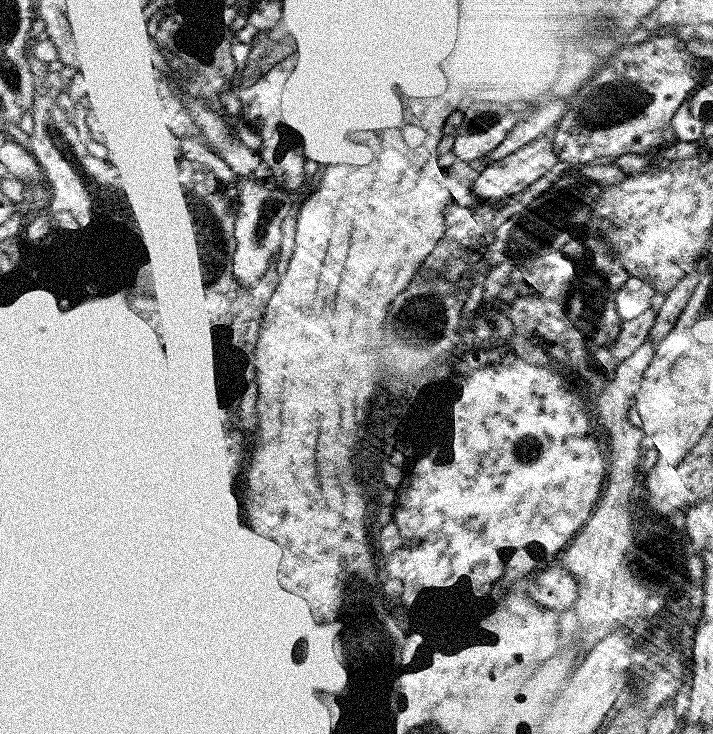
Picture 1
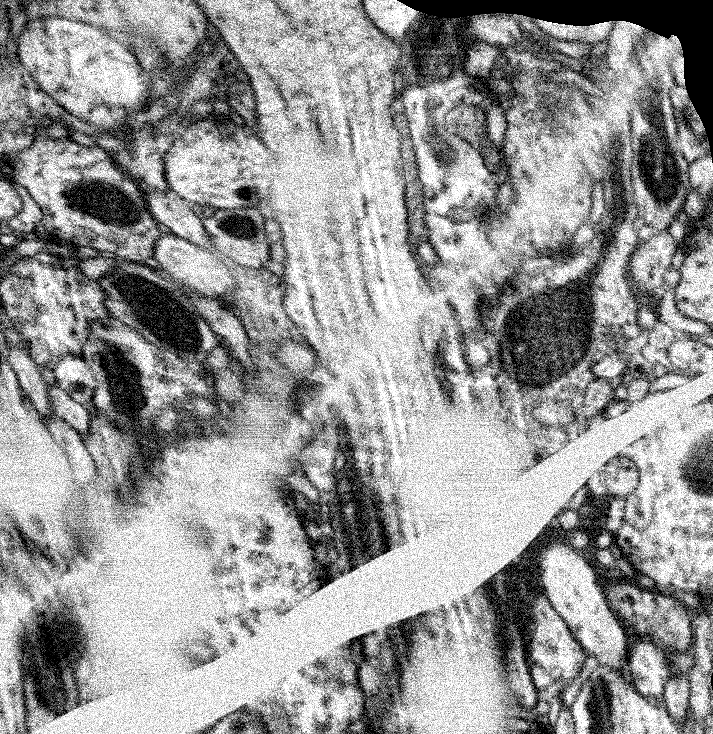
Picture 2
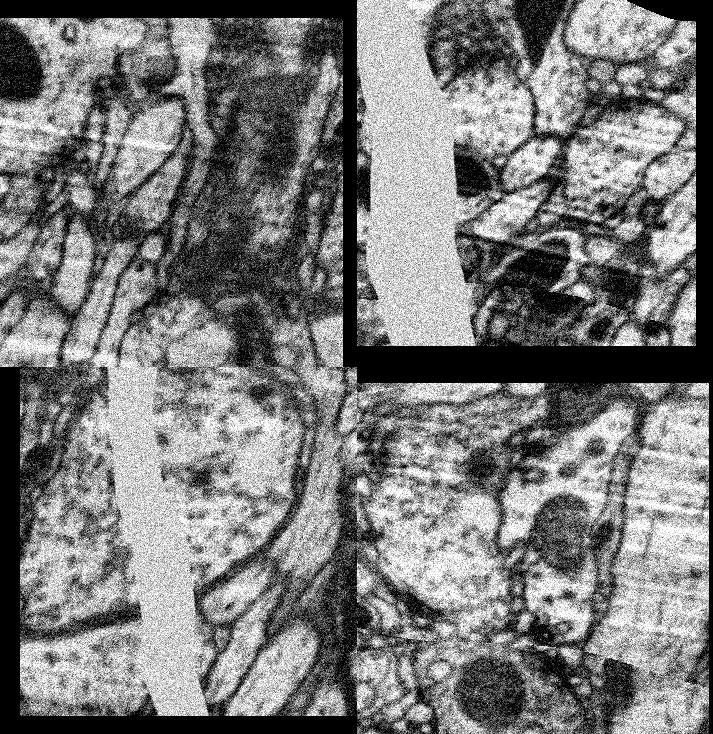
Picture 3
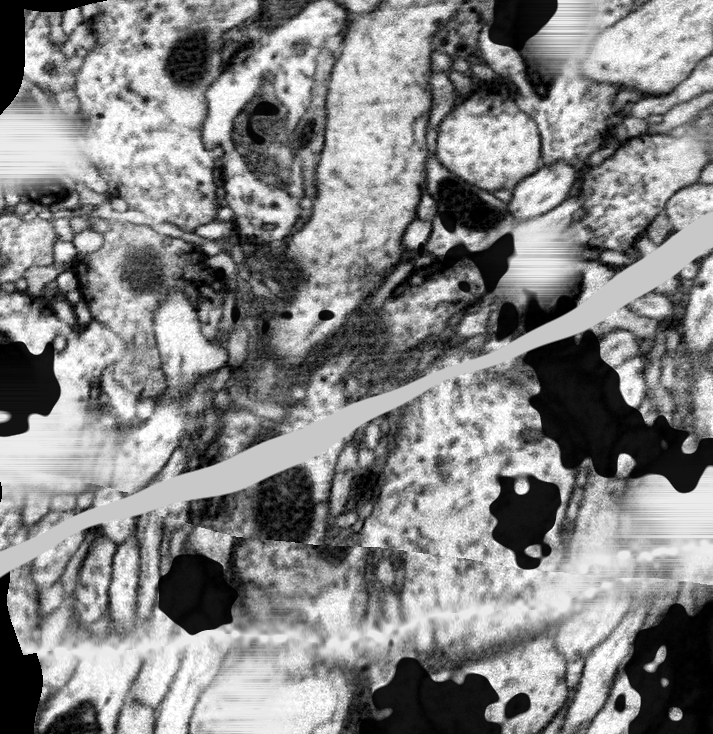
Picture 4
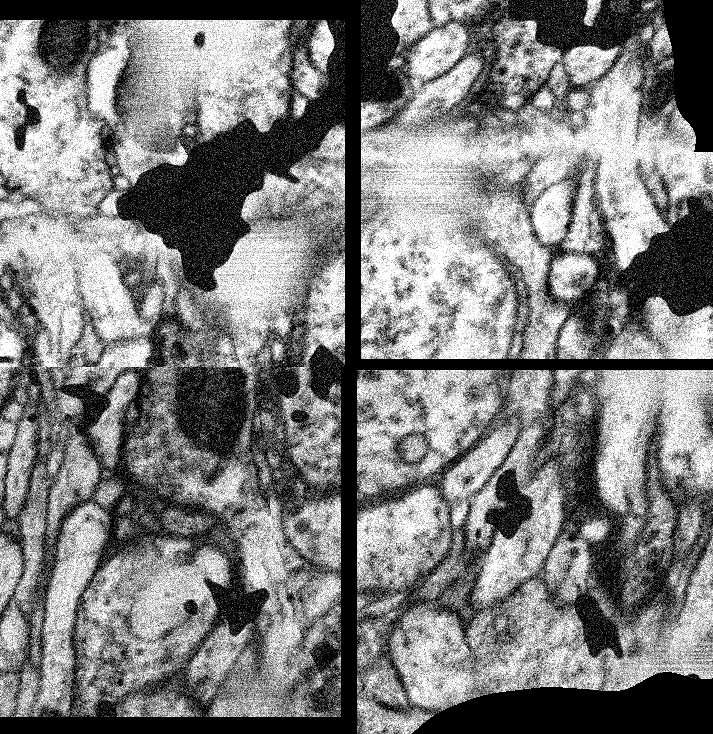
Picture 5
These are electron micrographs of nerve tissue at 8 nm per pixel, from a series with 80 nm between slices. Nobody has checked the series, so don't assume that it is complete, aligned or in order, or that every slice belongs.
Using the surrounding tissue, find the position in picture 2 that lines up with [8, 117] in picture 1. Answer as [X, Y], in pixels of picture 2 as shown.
[658, 200]

